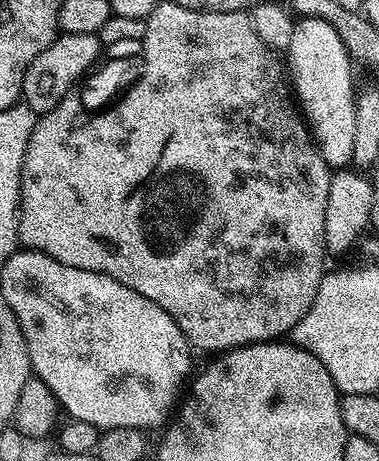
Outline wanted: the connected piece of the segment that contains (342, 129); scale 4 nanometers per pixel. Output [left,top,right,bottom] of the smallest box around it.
[288,17,356,170]

